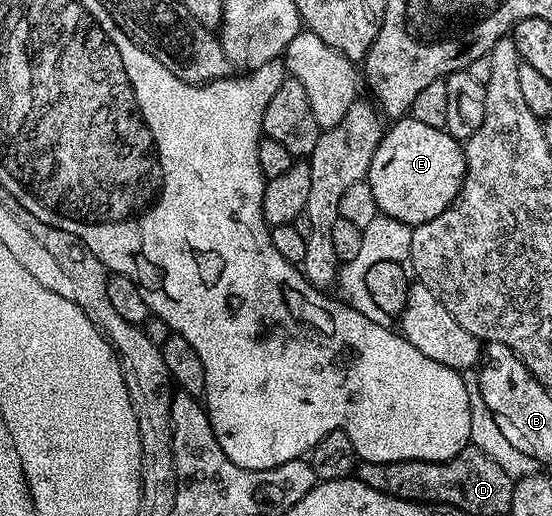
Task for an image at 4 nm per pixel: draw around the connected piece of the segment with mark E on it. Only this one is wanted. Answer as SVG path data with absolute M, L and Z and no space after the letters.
M407 114L391 124L394 125L391 128L389 125L383 131L382 141L376 146L376 154L372 154L366 180L381 215L396 218L396 222L417 226L436 218L436 214L444 214L447 206L458 197L466 173L466 154L459 140L450 136L445 128L428 126L425 122L414 119L413 115Z

